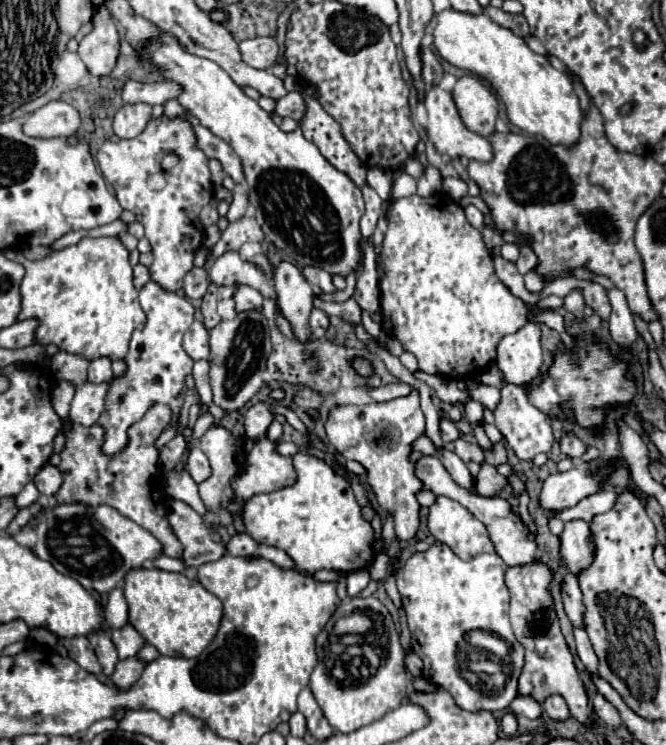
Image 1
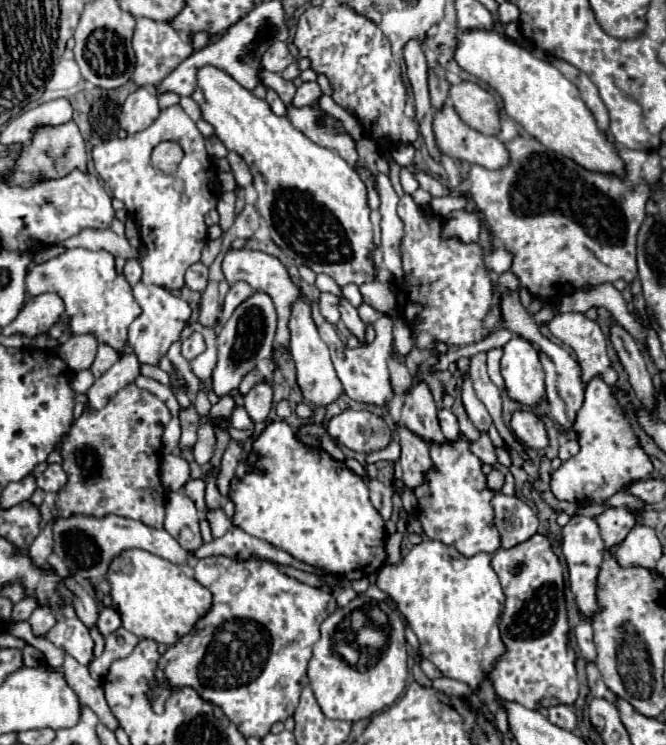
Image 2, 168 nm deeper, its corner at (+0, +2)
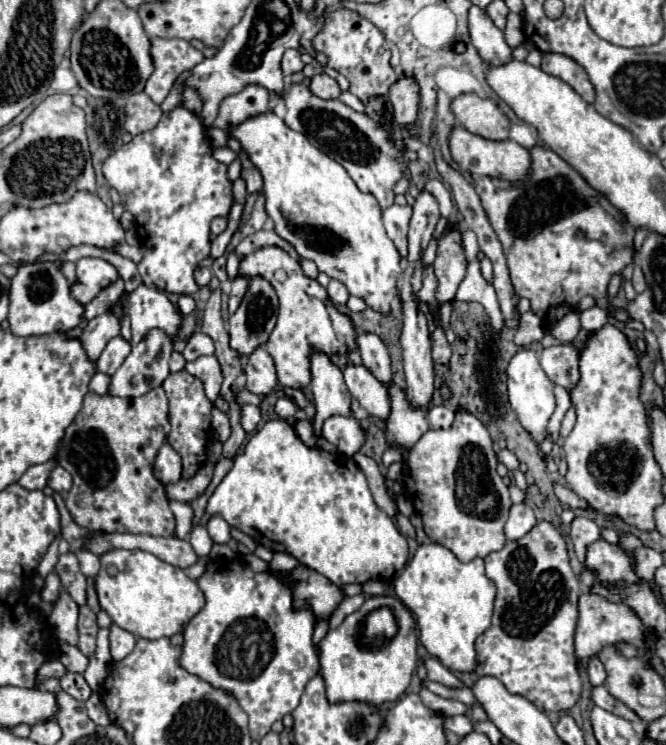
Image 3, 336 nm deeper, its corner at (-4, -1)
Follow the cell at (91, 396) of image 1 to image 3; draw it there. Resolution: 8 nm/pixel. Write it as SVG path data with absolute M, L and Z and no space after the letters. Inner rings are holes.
M150 330L142 342L138 342L130 356L124 360L124 364L116 370L116 374L112 376L112 384L110 384L110 394L114 396L128 396L128 398L138 398L142 394L146 394L148 390L160 386L170 370L168 370L168 362L170 362L170 354L172 354L172 346L174 346L174 340L164 332L164 330Z

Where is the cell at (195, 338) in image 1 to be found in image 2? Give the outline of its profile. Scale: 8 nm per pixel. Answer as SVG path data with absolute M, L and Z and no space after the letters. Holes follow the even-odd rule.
M194 331L188 339L182 341L182 355L184 355L188 361L192 361L192 359L194 359L196 355L200 355L204 349L206 349L204 337L202 337L202 333L198 333L198 331Z

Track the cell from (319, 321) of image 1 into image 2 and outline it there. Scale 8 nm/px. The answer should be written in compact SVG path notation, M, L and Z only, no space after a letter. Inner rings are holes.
M322 293L320 295L320 313L322 317L330 323L336 325L340 321L340 311L338 311L338 297L332 293Z

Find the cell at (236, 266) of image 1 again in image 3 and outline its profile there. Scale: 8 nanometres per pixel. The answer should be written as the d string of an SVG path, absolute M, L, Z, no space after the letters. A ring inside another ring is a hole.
M266 246L246 256L240 262L240 274L264 276L276 290L280 300L280 312L276 328L272 330L266 350L274 358L278 382L290 388L306 388L312 380L310 374L310 352L320 350L328 356L346 354L356 348L356 330L350 316L338 312L338 308L328 300L326 288L314 278L304 276L300 262L290 258L278 246Z

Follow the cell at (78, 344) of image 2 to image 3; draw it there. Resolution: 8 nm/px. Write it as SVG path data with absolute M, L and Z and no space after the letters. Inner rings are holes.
M106 310L104 314L96 316L94 320L90 320L80 336L80 342L86 350L86 354L90 356L90 360L98 360L98 356L102 354L104 346L108 344L108 340L112 340L114 336L120 336L120 320L112 310Z

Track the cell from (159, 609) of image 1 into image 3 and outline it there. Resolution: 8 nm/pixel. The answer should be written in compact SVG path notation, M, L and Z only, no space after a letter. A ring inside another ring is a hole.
M116 548L100 556L100 572L94 584L100 608L112 618L112 622L146 640L170 638L182 632L188 620L204 606L202 590L182 568L144 550Z

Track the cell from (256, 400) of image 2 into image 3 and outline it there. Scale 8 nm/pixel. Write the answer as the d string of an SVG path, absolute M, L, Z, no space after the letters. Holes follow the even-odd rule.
M256 348L256 352L252 352L252 356L248 356L248 364L244 368L246 372L246 388L254 394L270 394L274 392L278 378L276 378L276 370L274 370L274 360L268 356L266 348Z

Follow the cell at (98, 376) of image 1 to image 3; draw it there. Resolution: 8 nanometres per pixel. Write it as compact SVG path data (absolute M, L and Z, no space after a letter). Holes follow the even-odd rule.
M122 336L112 338L112 340L106 344L104 352L100 354L100 358L98 358L98 362L96 362L96 364L98 364L98 370L104 372L104 374L116 372L116 368L126 360L126 356L128 356L130 350L132 350L132 344L130 344L128 340L124 340Z

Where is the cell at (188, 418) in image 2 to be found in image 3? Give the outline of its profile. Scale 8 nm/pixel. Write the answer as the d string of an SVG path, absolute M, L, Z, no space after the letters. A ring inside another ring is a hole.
M186 370L174 372L168 376L168 380L162 384L168 396L168 422L170 422L170 434L168 444L180 454L182 458L182 478L192 478L198 468L206 462L206 446L212 440L210 432L210 416L212 416L212 402L204 394L202 382L188 374Z

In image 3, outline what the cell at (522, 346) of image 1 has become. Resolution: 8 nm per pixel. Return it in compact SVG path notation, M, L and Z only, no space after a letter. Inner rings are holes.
M522 350L518 352L508 366L508 394L510 394L510 406L516 412L518 422L522 428L530 434L530 438L540 446L546 438L546 426L550 416L556 410L556 400L554 400L554 384L548 380L546 372L540 366L538 354L534 350Z

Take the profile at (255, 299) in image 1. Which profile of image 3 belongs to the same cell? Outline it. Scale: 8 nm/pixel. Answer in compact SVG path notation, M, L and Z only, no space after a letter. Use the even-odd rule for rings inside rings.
M238 276L234 282L232 282L232 292L230 292L230 314L240 306L240 300L244 298L248 290L248 280L244 276Z

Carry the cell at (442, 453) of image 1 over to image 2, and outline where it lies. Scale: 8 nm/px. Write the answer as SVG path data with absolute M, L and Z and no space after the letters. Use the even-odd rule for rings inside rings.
M418 383L406 395L400 423L408 427L412 433L420 435L426 443L436 441L436 445L440 445L440 441L444 441L446 437L440 431L436 413L438 409L432 401L430 389L424 383Z

